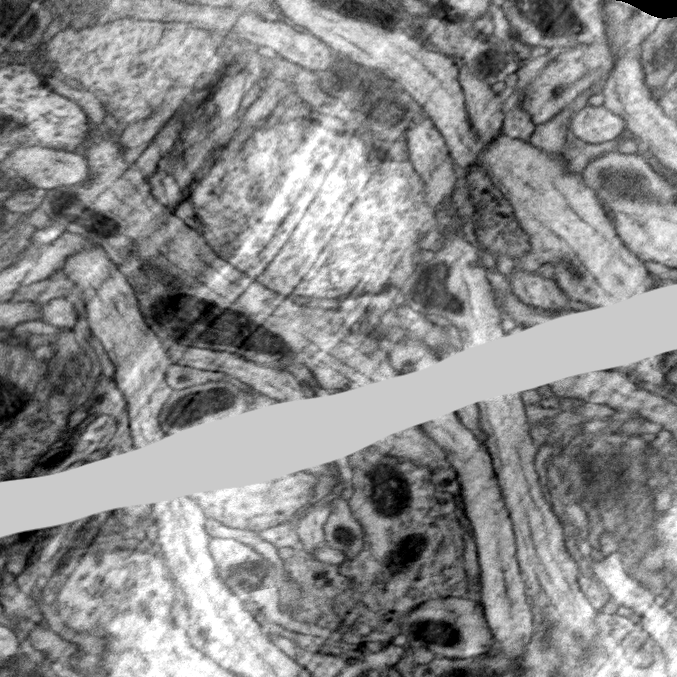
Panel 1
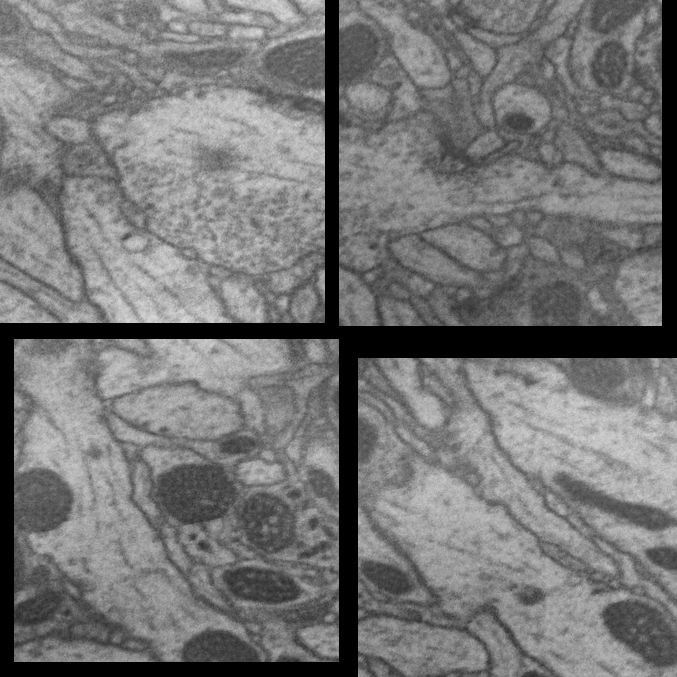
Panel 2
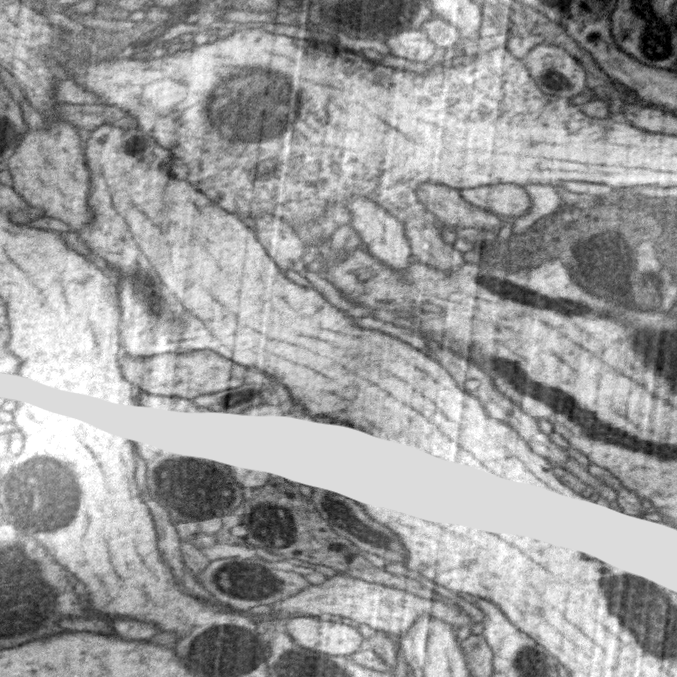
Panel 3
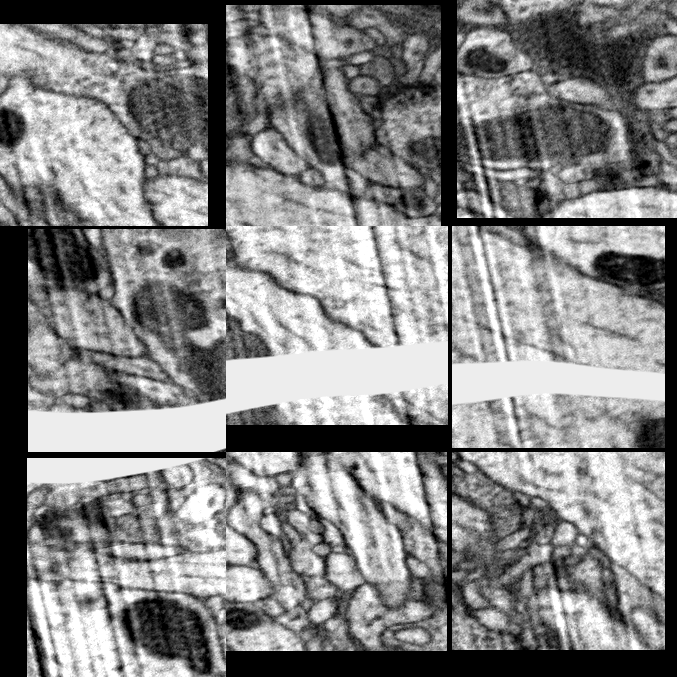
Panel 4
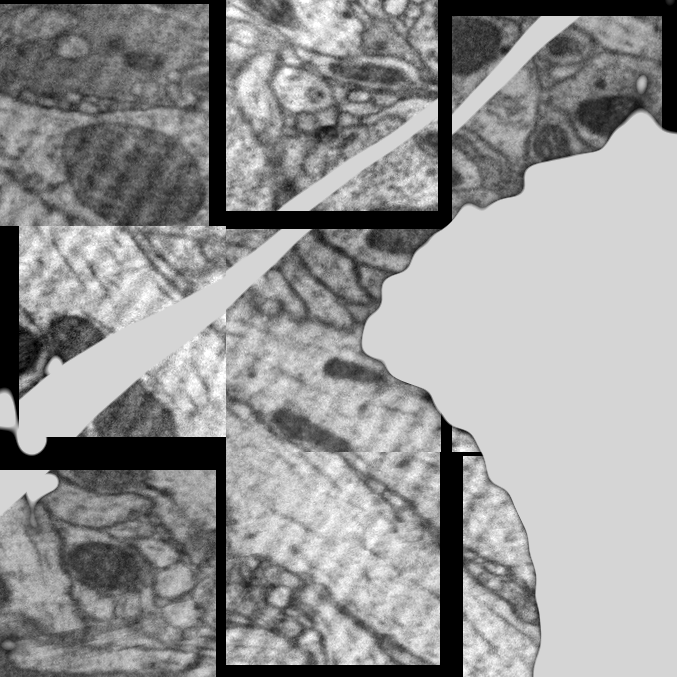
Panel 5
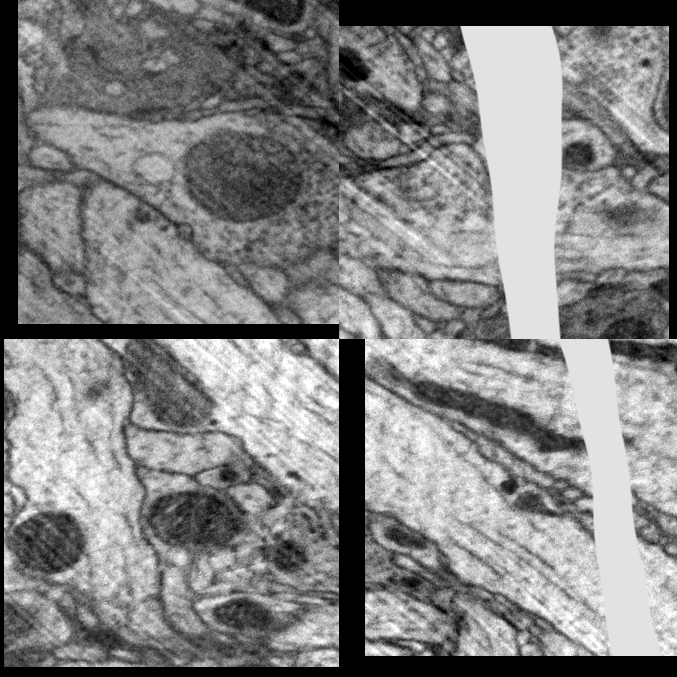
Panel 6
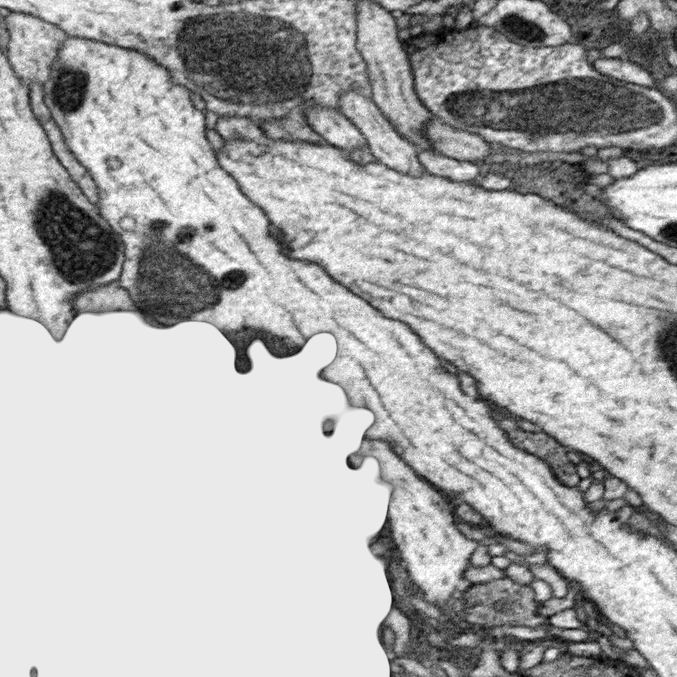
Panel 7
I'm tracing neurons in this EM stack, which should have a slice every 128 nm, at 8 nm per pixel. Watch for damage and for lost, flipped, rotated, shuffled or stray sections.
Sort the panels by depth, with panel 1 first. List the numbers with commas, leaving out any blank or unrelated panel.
1, 2, 3, 6, 5, 7, 4

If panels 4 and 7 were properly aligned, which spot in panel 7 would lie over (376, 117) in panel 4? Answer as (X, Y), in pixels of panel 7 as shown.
(423, 70)

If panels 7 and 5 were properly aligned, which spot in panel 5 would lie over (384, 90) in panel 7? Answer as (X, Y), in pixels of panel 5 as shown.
(283, 191)

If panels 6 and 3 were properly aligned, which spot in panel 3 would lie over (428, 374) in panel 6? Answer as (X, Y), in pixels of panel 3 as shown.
(413, 311)

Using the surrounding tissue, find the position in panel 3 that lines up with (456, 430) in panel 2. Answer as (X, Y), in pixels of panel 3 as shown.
(466, 348)

